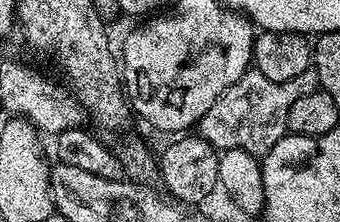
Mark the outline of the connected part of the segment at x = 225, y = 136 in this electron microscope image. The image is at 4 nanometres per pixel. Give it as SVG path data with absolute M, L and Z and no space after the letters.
M313 67L304 70L304 74L296 74L296 78L288 78L288 82L272 82L264 78L264 74L247 70L200 117L196 125L197 135L209 142L213 148L225 150L235 147L261 158L287 135L286 119L292 105L299 98L304 98L304 94L312 94L319 91L319 88L318 75Z

